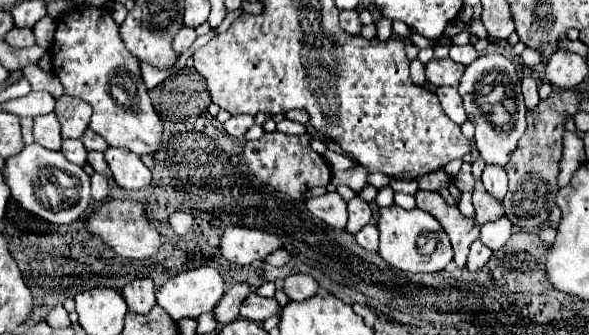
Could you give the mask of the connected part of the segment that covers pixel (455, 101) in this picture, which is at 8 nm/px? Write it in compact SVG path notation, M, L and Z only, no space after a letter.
M438 87L436 89L436 95L442 103L442 109L444 113L458 125L462 125L468 117L466 117L466 111L464 111L464 105L462 105L462 97L458 93L456 87Z

